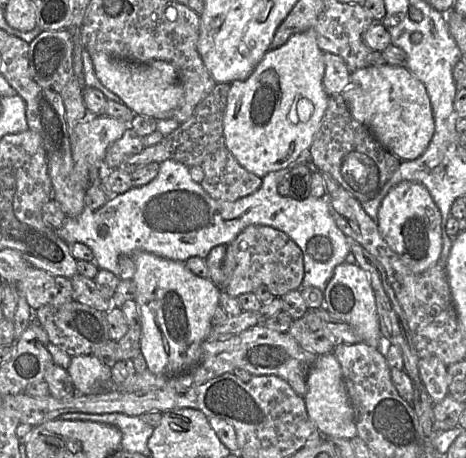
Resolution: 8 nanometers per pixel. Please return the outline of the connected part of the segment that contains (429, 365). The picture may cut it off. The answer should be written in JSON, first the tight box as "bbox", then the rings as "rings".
{"bbox":[418,357,448,404],"rings":[[[437,357],[420,358],[418,367],[428,395],[434,404],[440,403],[448,395],[448,367]]]}

